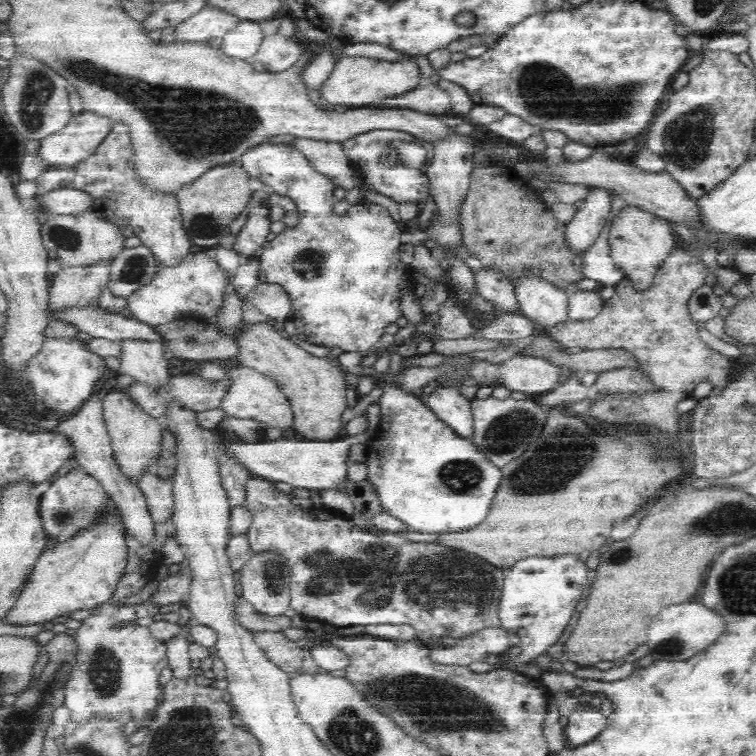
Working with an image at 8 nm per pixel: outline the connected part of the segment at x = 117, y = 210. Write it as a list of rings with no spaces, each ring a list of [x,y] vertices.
[[[120,117],[111,122],[110,132],[86,160],[72,168],[46,168],[35,180],[37,194],[58,188],[82,190],[92,197],[92,207],[107,222],[117,228],[130,226],[144,246],[150,250],[158,268],[176,268],[190,253],[191,243],[181,224],[177,198],[172,192],[158,192],[148,188],[136,170],[136,150],[132,144],[130,127]]]

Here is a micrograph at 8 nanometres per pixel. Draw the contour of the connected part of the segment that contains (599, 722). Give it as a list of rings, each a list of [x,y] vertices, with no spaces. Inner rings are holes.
[[[578,710],[566,716],[568,725],[565,727],[566,740],[574,746],[584,747],[593,742],[605,731],[607,719],[600,711]]]

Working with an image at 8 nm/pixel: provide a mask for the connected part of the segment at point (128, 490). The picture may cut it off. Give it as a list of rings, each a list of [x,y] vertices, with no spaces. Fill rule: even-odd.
[[[90,394],[88,400],[79,408],[78,412],[71,418],[59,422],[57,426],[48,430],[50,433],[58,433],[68,439],[72,447],[73,456],[80,468],[91,474],[106,490],[108,497],[117,504],[120,519],[125,528],[128,528],[134,536],[141,540],[147,540],[151,534],[152,517],[143,493],[138,485],[124,476],[114,456],[111,436],[109,435],[105,418],[103,415],[103,399],[100,394]]]

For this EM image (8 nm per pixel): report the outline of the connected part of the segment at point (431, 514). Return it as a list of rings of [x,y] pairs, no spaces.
[[[418,356],[404,357],[398,372],[377,372],[374,367],[364,368],[362,374],[374,378],[375,386],[382,390],[379,398],[381,410],[380,428],[376,432],[376,444],[366,447],[366,480],[378,494],[382,513],[393,516],[410,531],[422,534],[448,534],[468,530],[468,526],[480,524],[490,508],[490,502],[498,491],[502,480],[500,469],[496,468],[470,440],[458,438],[454,431],[436,418],[424,402],[424,395],[408,392],[401,383],[401,376],[414,366]]]

